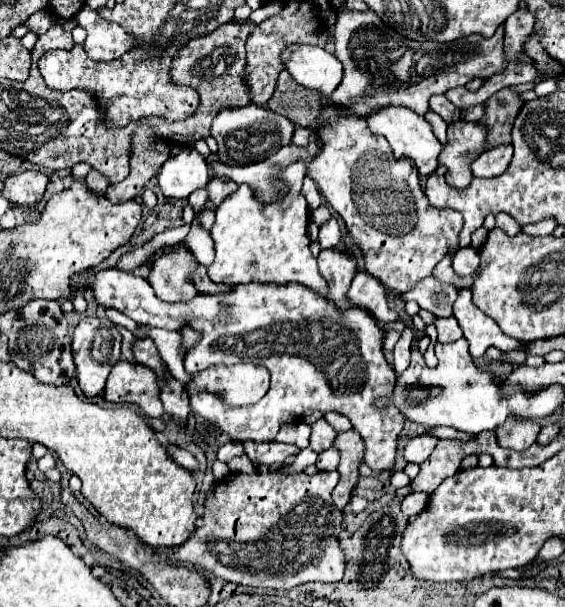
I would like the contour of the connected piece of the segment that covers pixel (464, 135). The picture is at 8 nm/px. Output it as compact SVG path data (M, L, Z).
M458 120L448 126L448 144L442 148L440 164L450 168L446 174L450 186L470 186L474 178L470 164L482 152L482 142L486 142L486 130L482 130L476 122Z

